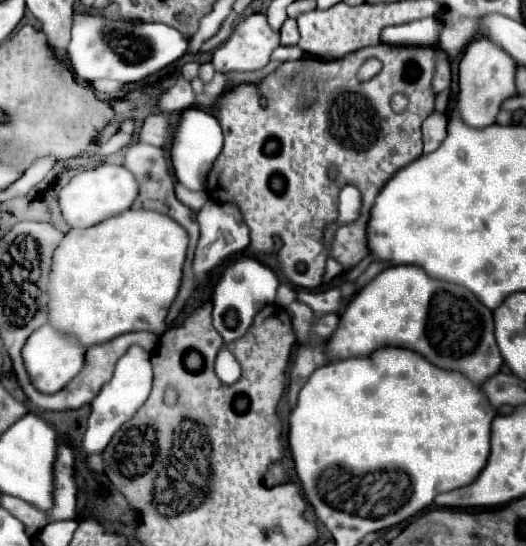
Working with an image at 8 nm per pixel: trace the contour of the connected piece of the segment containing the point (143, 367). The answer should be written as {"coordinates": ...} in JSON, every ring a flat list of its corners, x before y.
{"coordinates":[[131,346,117,362,113,378,101,388,97,398,91,402,91,416,89,416,89,426,83,436,83,448,87,454,97,454,103,452,113,434,129,420,133,414,143,406,143,402,149,398,151,392,151,354,143,350,141,346]]}

